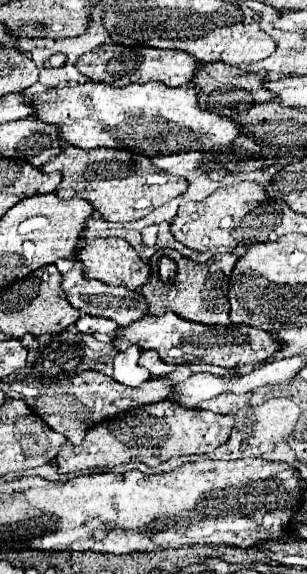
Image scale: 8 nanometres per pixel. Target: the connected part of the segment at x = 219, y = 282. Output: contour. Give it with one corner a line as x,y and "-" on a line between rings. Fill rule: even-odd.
161,249
159,255
167,255
177,263
177,275
171,281
163,283
159,275
155,275
155,257
149,261
149,265
153,267
153,273
151,273
151,281
143,285
141,293
149,305
151,315
163,315
167,311
173,311
181,319
201,323
201,325
225,325
225,327
231,325
227,289
229,289
229,275
237,263
235,255
231,253
213,255
205,265
197,265
173,249

